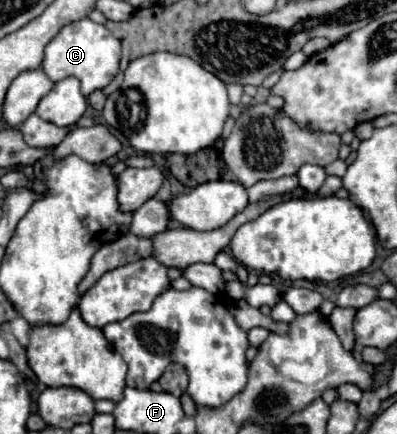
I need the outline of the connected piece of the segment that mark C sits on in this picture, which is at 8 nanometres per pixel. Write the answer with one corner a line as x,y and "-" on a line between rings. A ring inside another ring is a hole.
81,18
61,28
61,32
47,44
43,70
53,82
75,76
81,82
81,94
89,96
95,90
103,90
119,74
121,42
103,26
89,18

